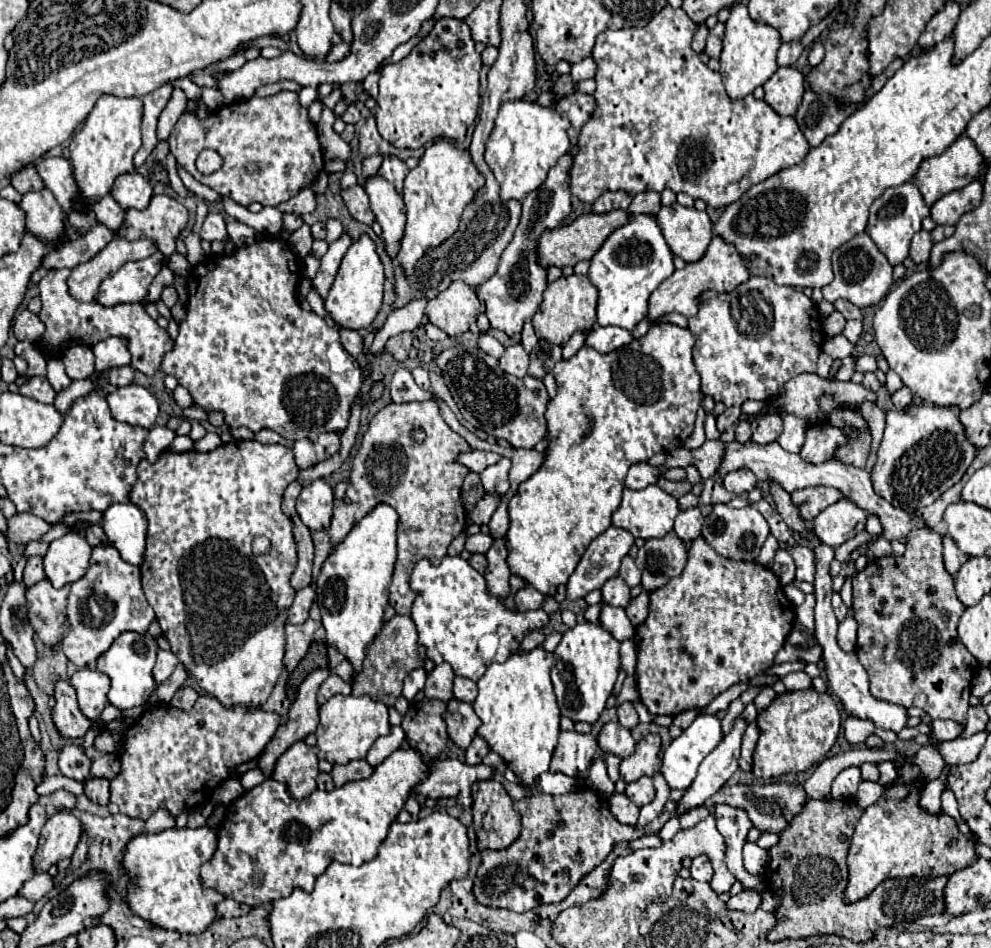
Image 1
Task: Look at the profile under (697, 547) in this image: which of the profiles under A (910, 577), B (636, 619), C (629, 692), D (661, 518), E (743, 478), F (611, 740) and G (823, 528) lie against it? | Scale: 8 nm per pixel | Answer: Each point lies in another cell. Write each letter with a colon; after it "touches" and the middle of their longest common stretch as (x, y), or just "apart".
A: apart
B: touches (648, 612)
C: touches (637, 686)
D: apart
E: apart
F: apart
G: apart

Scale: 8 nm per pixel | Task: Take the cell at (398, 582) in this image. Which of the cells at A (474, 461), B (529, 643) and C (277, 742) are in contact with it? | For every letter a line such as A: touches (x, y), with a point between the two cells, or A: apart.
A: touches (461, 463)
B: apart
C: apart

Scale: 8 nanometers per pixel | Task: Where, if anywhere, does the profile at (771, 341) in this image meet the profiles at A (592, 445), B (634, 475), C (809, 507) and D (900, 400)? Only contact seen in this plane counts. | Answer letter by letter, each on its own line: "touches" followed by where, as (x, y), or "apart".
A: touches (693, 361)
B: apart
C: apart
D: apart

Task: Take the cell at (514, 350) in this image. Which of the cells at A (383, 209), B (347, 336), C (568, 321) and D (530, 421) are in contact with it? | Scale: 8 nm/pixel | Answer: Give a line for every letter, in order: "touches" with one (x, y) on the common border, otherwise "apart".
A: apart
B: apart
C: apart
D: touches (508, 373)

